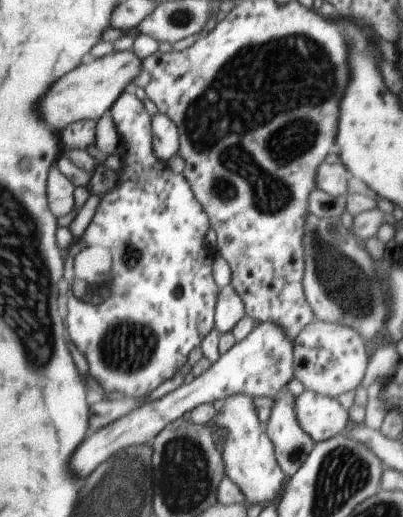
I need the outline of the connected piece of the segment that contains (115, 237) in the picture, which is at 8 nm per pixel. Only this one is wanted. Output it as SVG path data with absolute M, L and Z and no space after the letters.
M132 89L126 90L114 103L110 112L113 114L114 122L118 127L118 132L124 144L124 155L122 156L124 168L122 168L122 172L120 172L119 175L115 174L116 186L112 190L109 190L109 194L102 197L103 199L97 208L92 224L87 228L84 236L77 239L71 246L70 250L66 253L65 259L65 272L66 274L70 274L74 272L74 270L72 270L72 259L74 256L78 256L86 246L92 246L92 244L112 246L111 275L113 279L111 280L110 294L107 299L102 300L97 290L101 289L98 287L100 284L86 284L84 281L73 279L70 286L72 295L67 302L68 318L66 318L66 326L70 328L70 330L68 330L68 339L82 352L83 356L88 358L92 378L94 378L96 382L100 382L100 384L106 388L106 392L120 392L120 394L124 394L125 397L136 397L138 399L145 397L150 394L150 392L154 392L154 390L156 390L160 384L164 384L166 380L174 378L174 374L178 372L178 368L184 366L186 362L188 363L190 353L192 353L197 346L202 344L202 340L208 336L208 332L210 332L212 328L216 328L217 300L219 299L221 288L216 284L216 279L214 278L214 274L212 274L212 264L214 264L215 260L212 258L210 250L206 248L206 244L204 244L206 232L208 232L208 228L210 228L211 225L209 214L205 211L202 203L194 194L192 183L189 182L188 178L186 178L182 172L180 174L174 174L168 167L168 164L156 156L153 148L153 118L146 112L146 108L144 108L144 104L142 104L142 99L140 100Z

